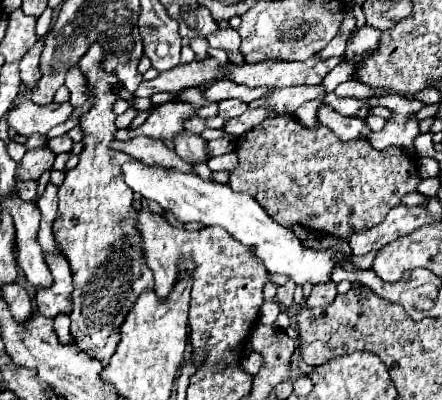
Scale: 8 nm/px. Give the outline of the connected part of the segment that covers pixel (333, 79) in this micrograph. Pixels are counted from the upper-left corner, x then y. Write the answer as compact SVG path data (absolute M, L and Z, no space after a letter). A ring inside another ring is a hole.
M345 58L342 63L338 64L326 75L320 85L322 85L327 92L333 92L340 83L353 79L355 71L354 63Z

